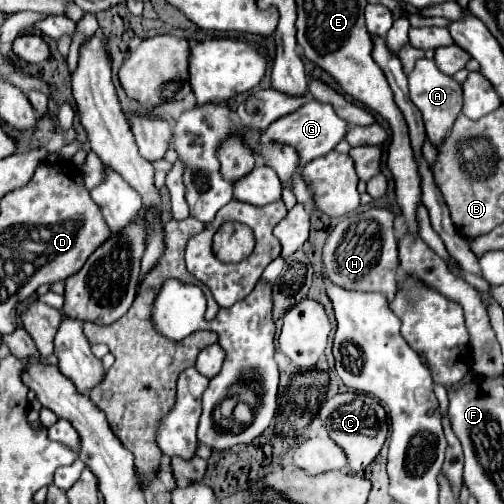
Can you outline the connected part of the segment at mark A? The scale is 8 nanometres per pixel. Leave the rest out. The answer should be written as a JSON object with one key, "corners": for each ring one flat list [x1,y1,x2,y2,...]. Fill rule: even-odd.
{"corners":[[420,59,414,67,414,71,408,75,410,85,410,99,420,109,426,125,426,135,434,147,440,147,444,139,448,137,448,131,452,129,452,123,462,113,462,85,450,77,438,71,436,63,430,59]]}

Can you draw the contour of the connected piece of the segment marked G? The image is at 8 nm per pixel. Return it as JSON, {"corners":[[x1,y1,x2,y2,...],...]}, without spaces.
{"corners":[[316,99,308,101,306,105,302,105,298,111,284,115,280,119,276,119,262,135,262,141,280,141,280,143,288,143,292,147,296,147,296,151,300,153,300,161,306,165,316,157,328,155,328,151,332,151,346,135,348,131,348,123,344,123,344,119,340,119,336,115,336,111,332,109,332,105,328,103,320,103]]}

